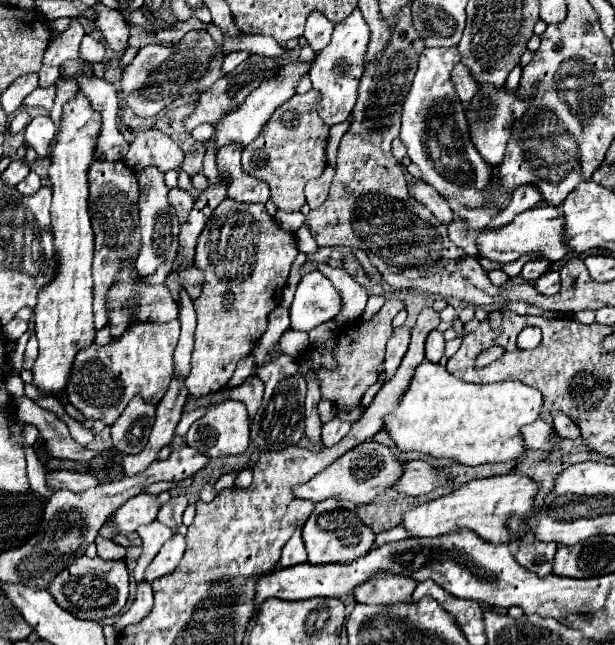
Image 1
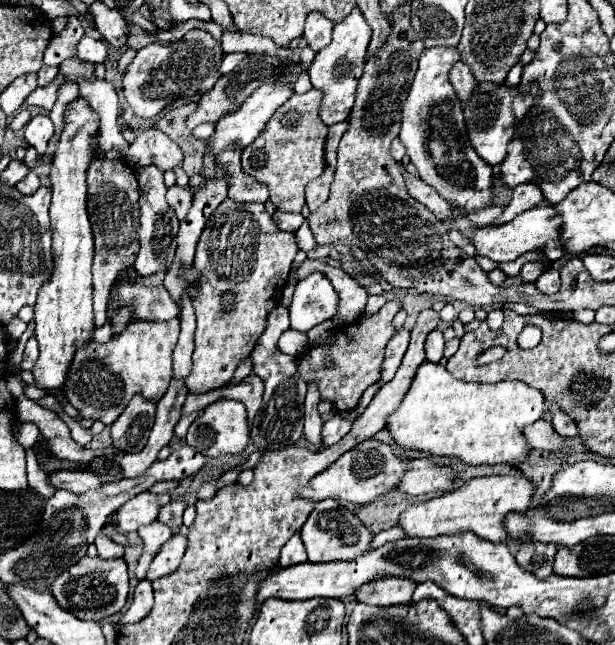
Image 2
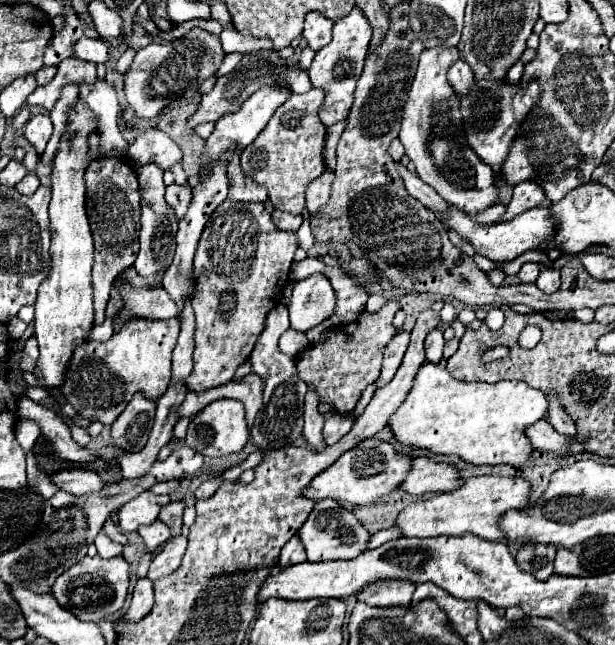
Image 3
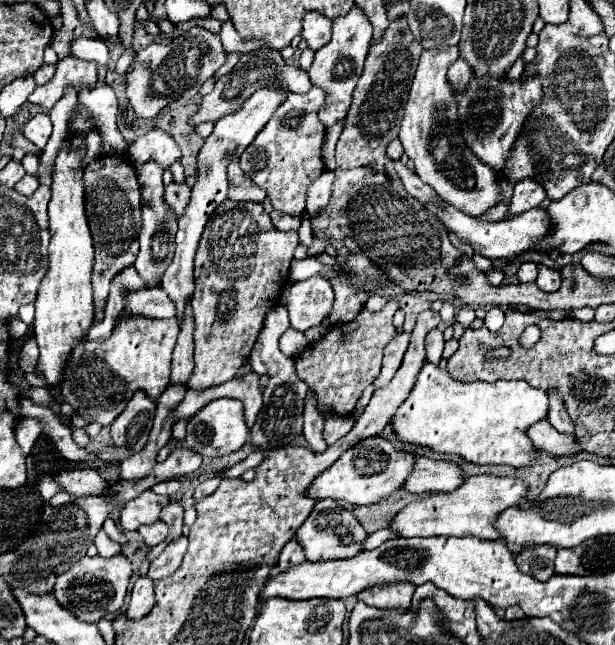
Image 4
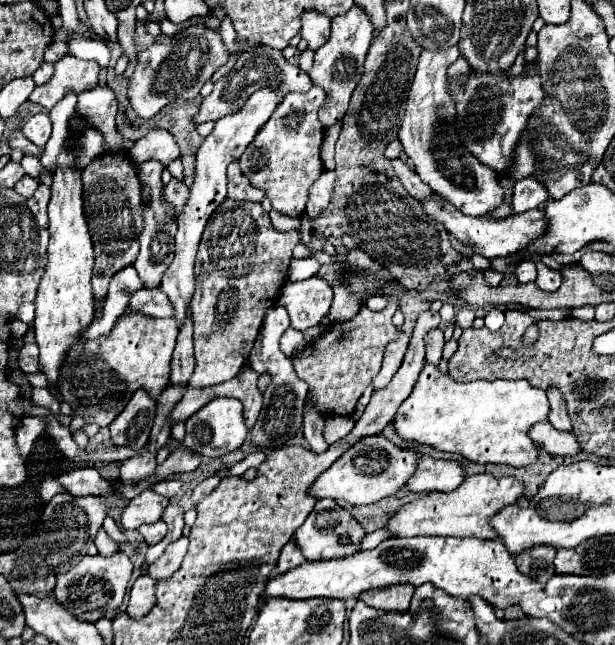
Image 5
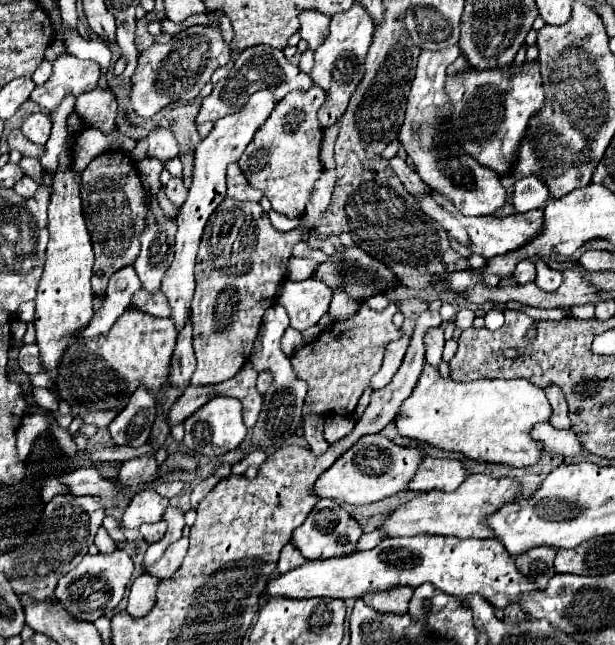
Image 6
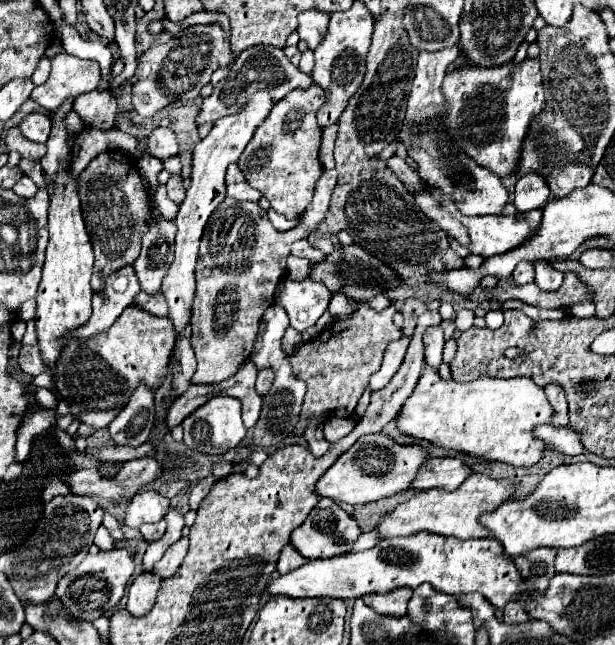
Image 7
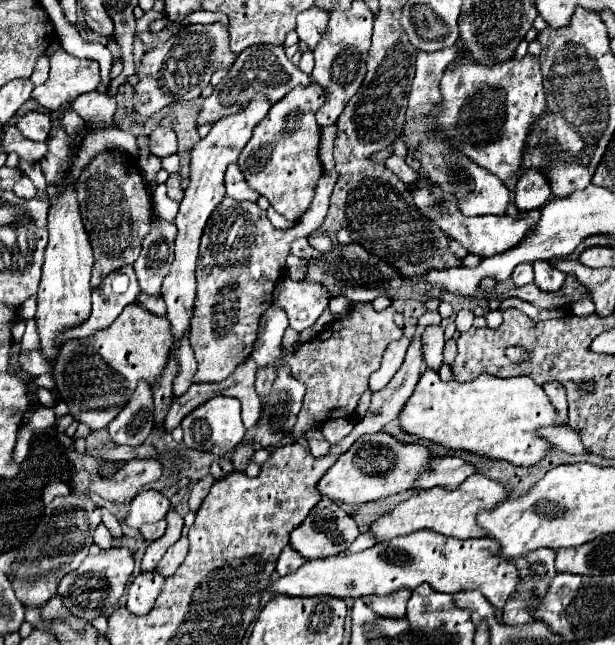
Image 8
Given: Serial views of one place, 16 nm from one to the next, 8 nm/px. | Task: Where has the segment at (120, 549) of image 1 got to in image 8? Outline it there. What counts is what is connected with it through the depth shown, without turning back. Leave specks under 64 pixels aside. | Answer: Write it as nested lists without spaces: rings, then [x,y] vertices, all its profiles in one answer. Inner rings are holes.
[[[100,524],[100,526],[96,528],[96,532],[94,532],[94,544],[98,544],[98,546],[104,550],[104,548],[110,548],[110,540],[112,540],[110,530],[108,530],[104,524]]]

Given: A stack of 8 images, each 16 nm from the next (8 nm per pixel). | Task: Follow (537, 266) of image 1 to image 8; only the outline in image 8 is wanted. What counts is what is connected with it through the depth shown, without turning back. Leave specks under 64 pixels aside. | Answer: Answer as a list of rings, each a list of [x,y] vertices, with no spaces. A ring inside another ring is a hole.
[[[524,262],[524,264],[518,264],[518,268],[512,272],[512,280],[516,286],[524,286],[524,284],[530,284],[534,278],[534,272],[532,272],[532,264],[530,262]]]

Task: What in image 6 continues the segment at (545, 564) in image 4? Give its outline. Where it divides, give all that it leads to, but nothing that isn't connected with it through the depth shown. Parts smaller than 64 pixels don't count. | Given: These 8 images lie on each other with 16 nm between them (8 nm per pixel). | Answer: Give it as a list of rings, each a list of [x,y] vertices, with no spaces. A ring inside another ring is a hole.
[[[540,546],[540,548],[534,548],[526,554],[516,556],[514,560],[516,560],[516,568],[520,570],[522,576],[532,580],[532,584],[536,584],[540,588],[546,588],[548,580],[556,574],[554,556],[556,556],[554,548]]]

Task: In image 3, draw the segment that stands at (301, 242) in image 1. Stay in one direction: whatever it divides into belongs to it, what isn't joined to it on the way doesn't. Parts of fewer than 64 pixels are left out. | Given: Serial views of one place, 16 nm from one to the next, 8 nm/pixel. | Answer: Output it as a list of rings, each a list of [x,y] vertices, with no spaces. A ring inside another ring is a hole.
[[[304,218],[302,226],[298,228],[298,242],[300,242],[300,246],[306,248],[306,250],[314,244],[314,236],[312,236],[312,232],[310,232],[310,222],[308,222],[308,218]]]

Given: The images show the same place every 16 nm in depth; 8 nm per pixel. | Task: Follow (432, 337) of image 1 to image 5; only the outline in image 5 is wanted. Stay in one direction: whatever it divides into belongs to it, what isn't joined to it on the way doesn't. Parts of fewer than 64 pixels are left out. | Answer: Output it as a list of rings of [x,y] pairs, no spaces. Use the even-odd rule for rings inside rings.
[[[432,328],[426,338],[426,362],[432,366],[438,366],[442,360],[442,348],[444,348],[444,336],[442,336],[442,328]]]

